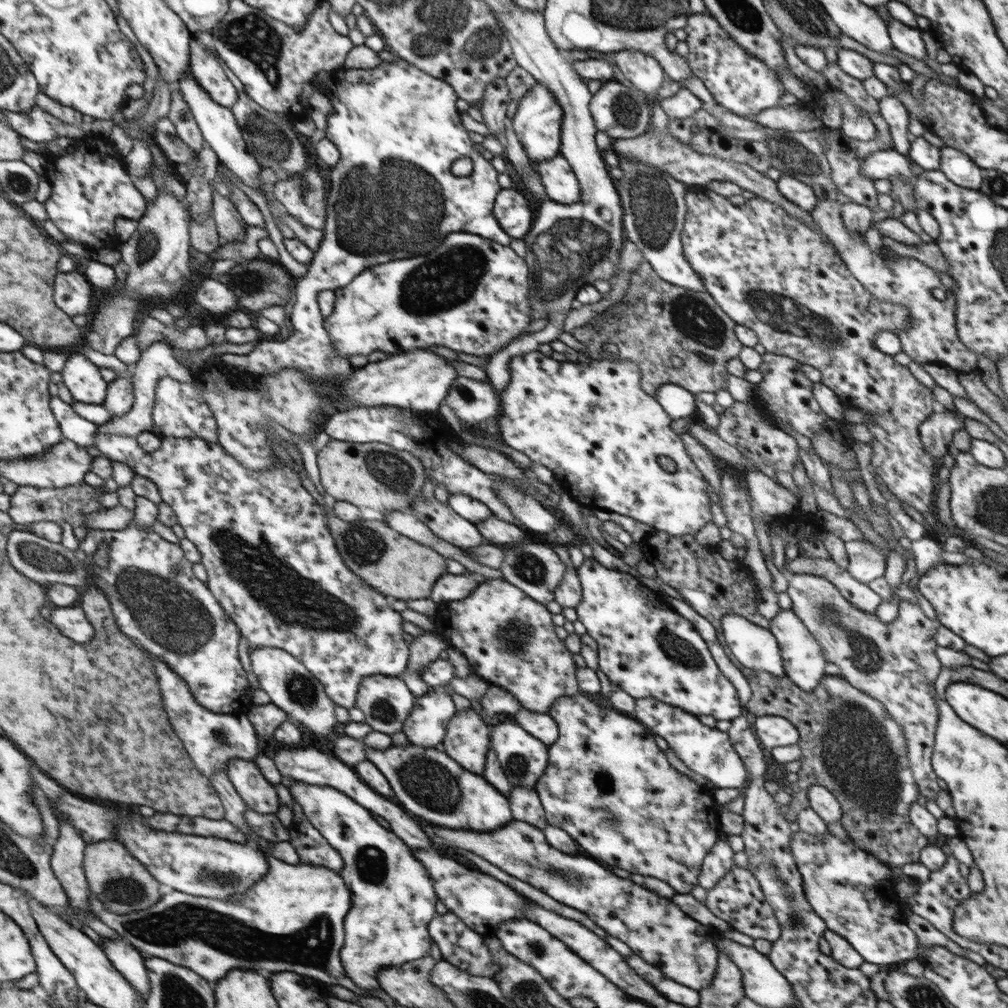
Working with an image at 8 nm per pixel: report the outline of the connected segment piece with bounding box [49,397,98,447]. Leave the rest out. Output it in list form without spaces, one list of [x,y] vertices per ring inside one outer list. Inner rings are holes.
[[[60,397],[50,398],[49,405],[64,437],[82,447],[94,446],[95,434],[98,432],[97,425],[78,416],[76,411]]]

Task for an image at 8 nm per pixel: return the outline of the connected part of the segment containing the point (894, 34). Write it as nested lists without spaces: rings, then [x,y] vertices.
[[[895,19],[888,21],[886,26],[894,49],[924,61],[926,58],[925,37],[919,29],[910,28]]]

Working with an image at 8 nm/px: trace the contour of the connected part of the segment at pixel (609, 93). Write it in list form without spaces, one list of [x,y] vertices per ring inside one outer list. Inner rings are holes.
[[[616,80],[604,82],[598,92],[592,95],[589,109],[595,127],[600,132],[606,132],[609,141],[641,136],[650,128],[651,117],[654,115],[650,101],[638,95],[638,91],[632,91]]]

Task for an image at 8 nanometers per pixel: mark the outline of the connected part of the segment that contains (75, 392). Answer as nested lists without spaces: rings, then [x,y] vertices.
[[[82,353],[71,354],[61,370],[62,382],[69,388],[73,399],[84,404],[103,404],[106,381],[100,367]]]

